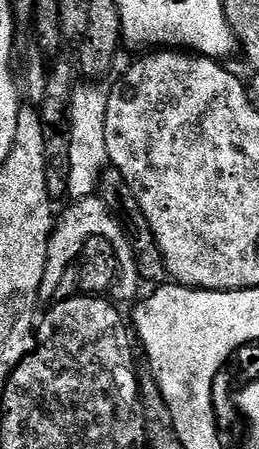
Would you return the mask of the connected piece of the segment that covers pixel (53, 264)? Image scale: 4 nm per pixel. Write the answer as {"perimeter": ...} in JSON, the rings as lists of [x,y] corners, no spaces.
{"perimeter":[[[98,194],[71,201],[68,204],[64,211],[60,210],[58,212],[55,227],[51,230],[49,253],[45,261],[45,277],[41,281],[40,300],[53,300],[57,285],[61,282],[61,277],[64,277],[66,271],[71,269],[76,260],[78,260],[83,251],[85,241],[89,241],[89,237],[105,237],[105,241],[109,241],[109,245],[113,245],[114,251],[117,252],[117,265],[119,266],[117,281],[113,285],[111,292],[109,292],[110,298],[119,305],[131,302],[131,304],[134,304],[140,298],[139,266],[137,265],[137,257],[127,240],[127,235],[123,231],[122,223],[118,223],[111,216],[111,210],[105,205],[105,201],[99,198]]]}

